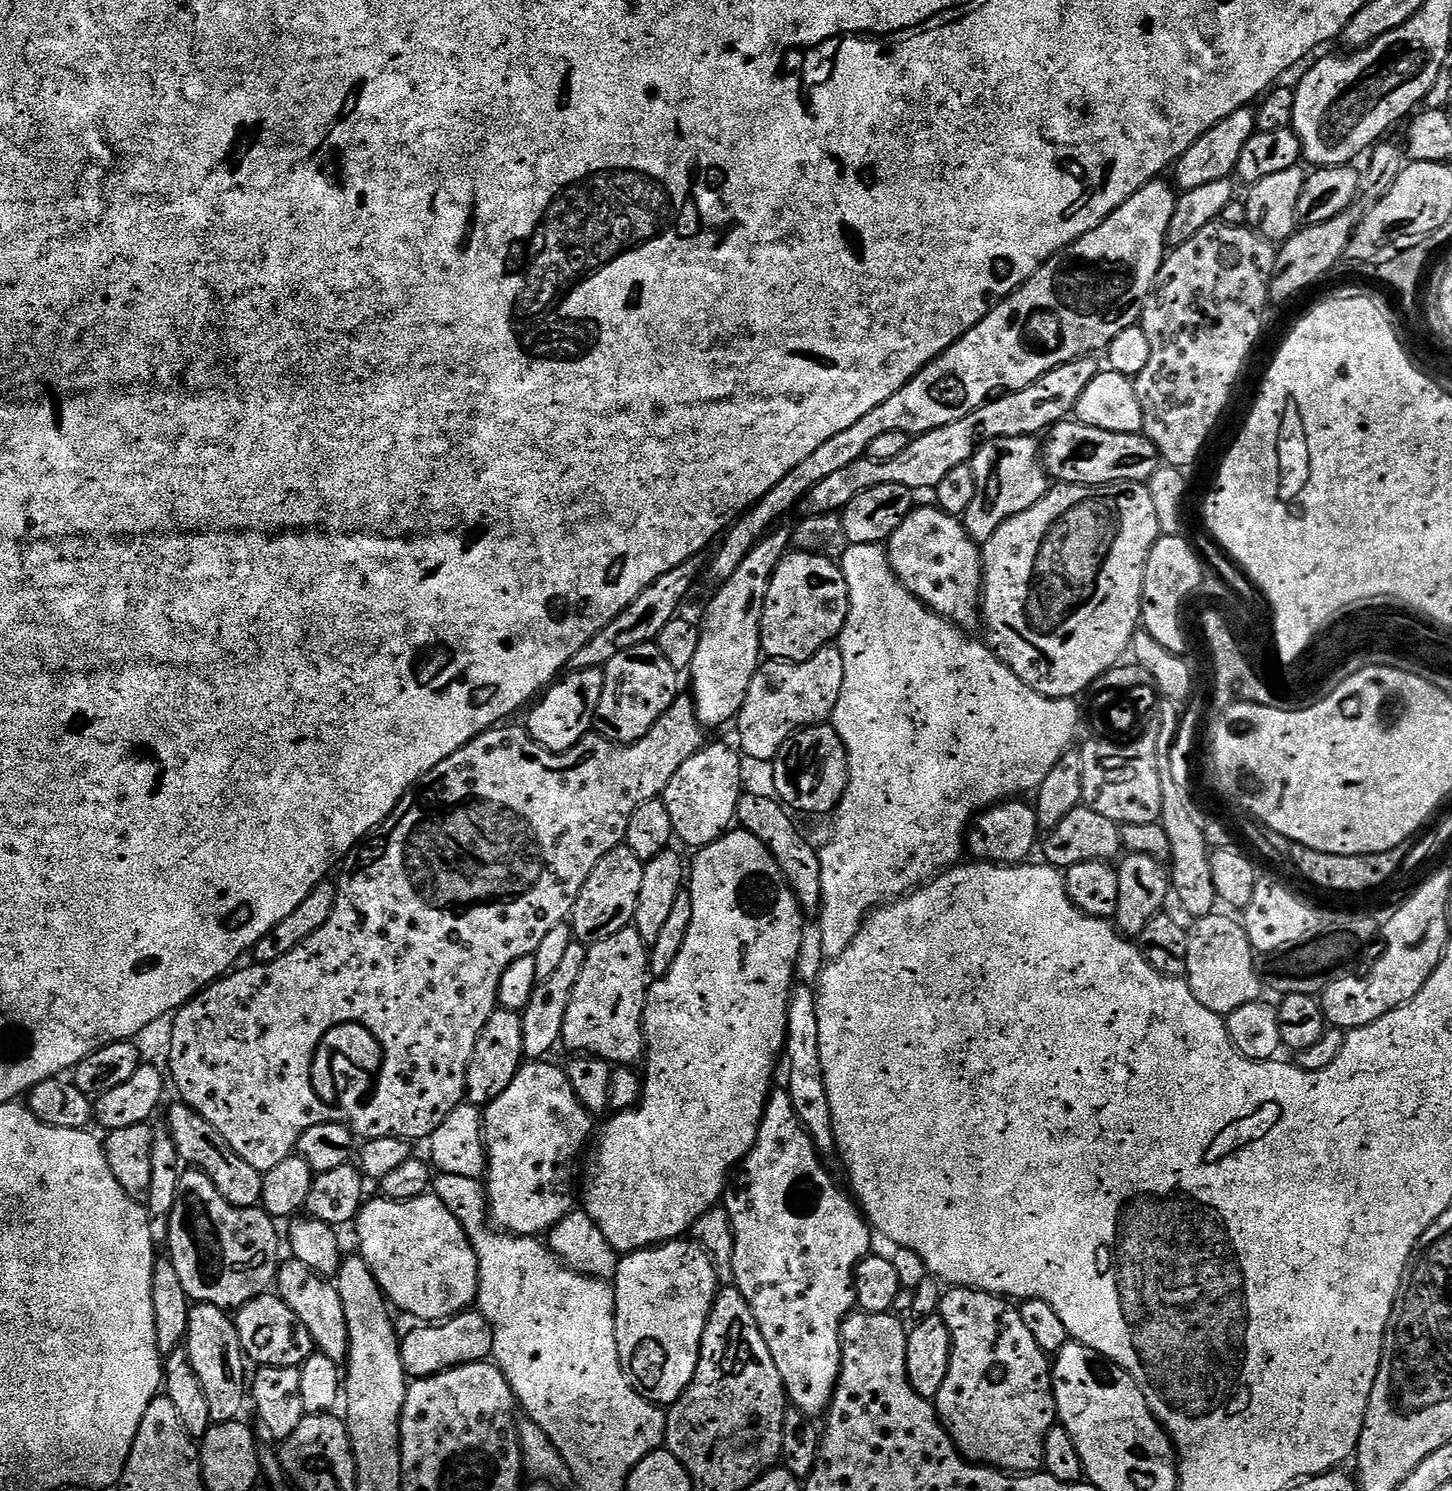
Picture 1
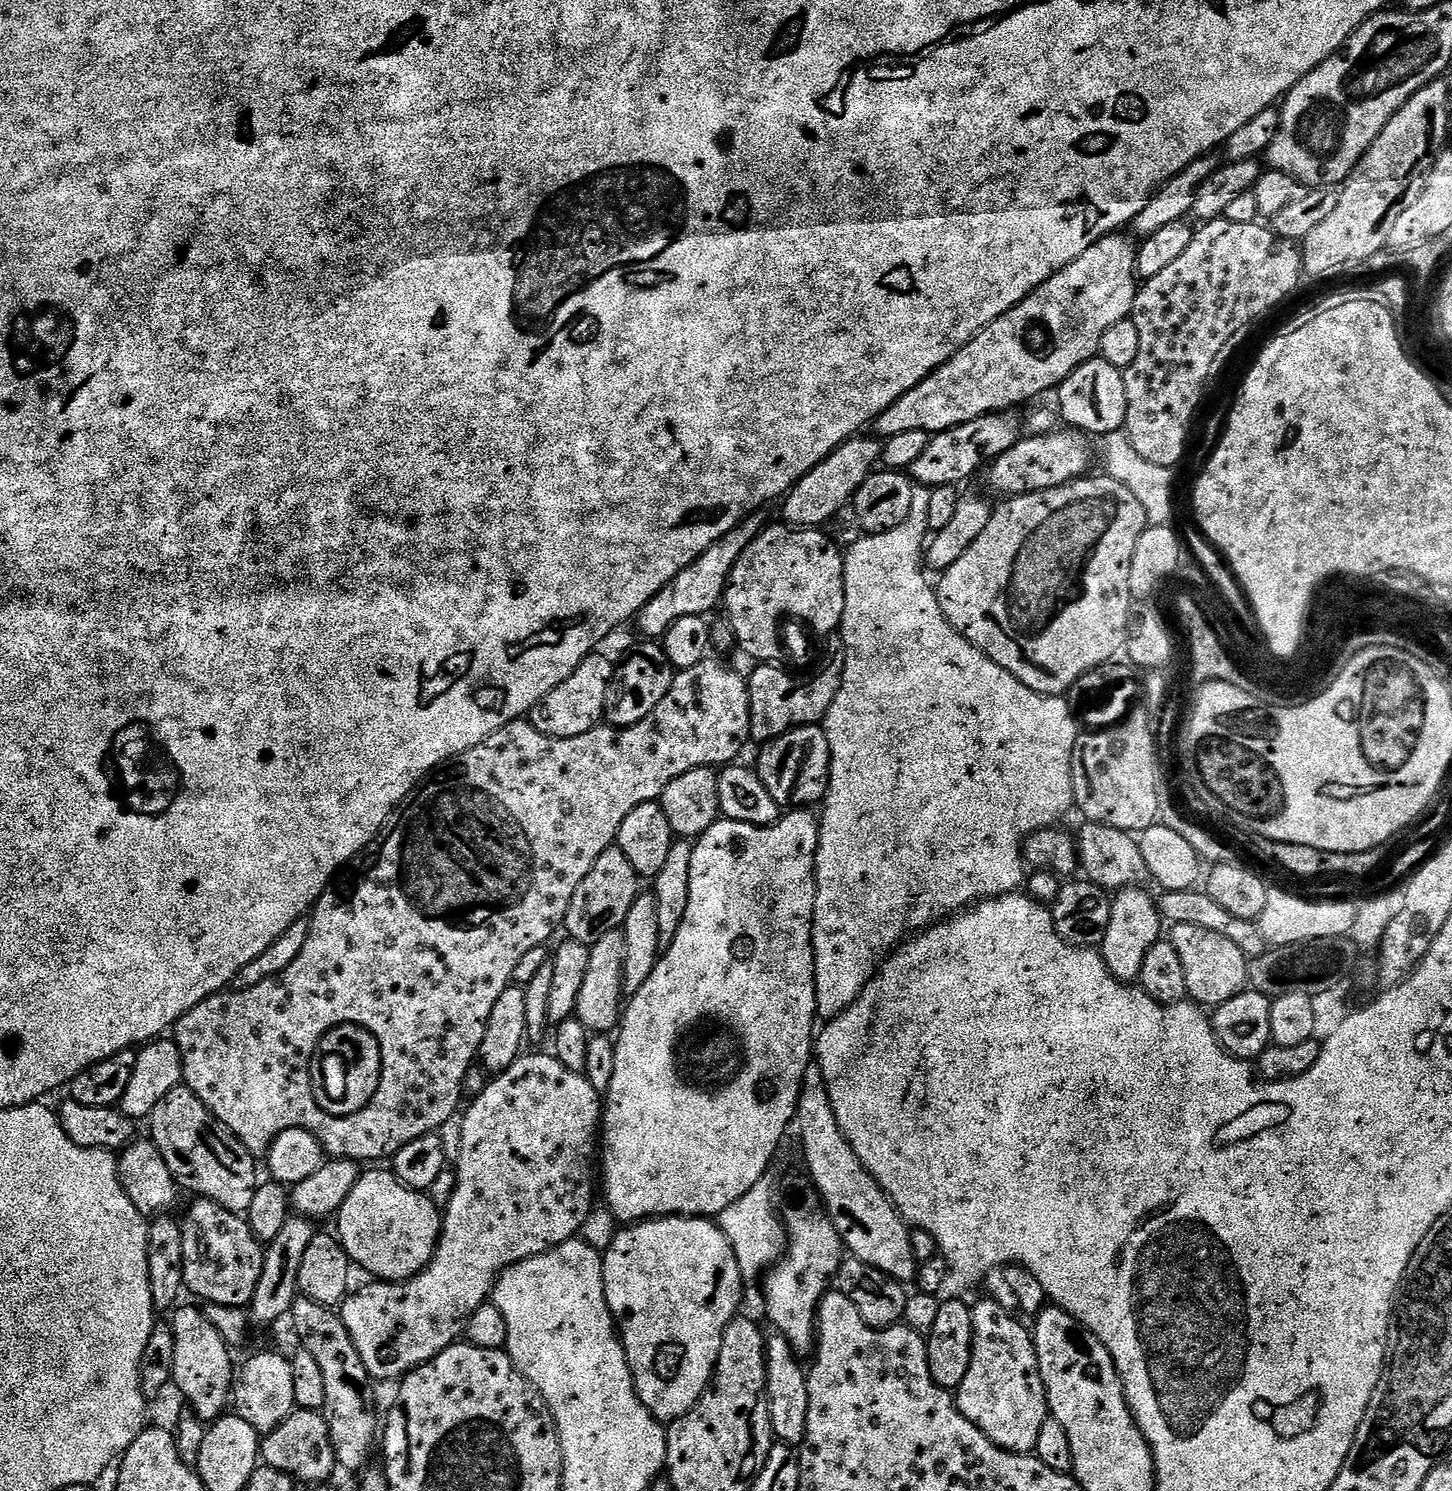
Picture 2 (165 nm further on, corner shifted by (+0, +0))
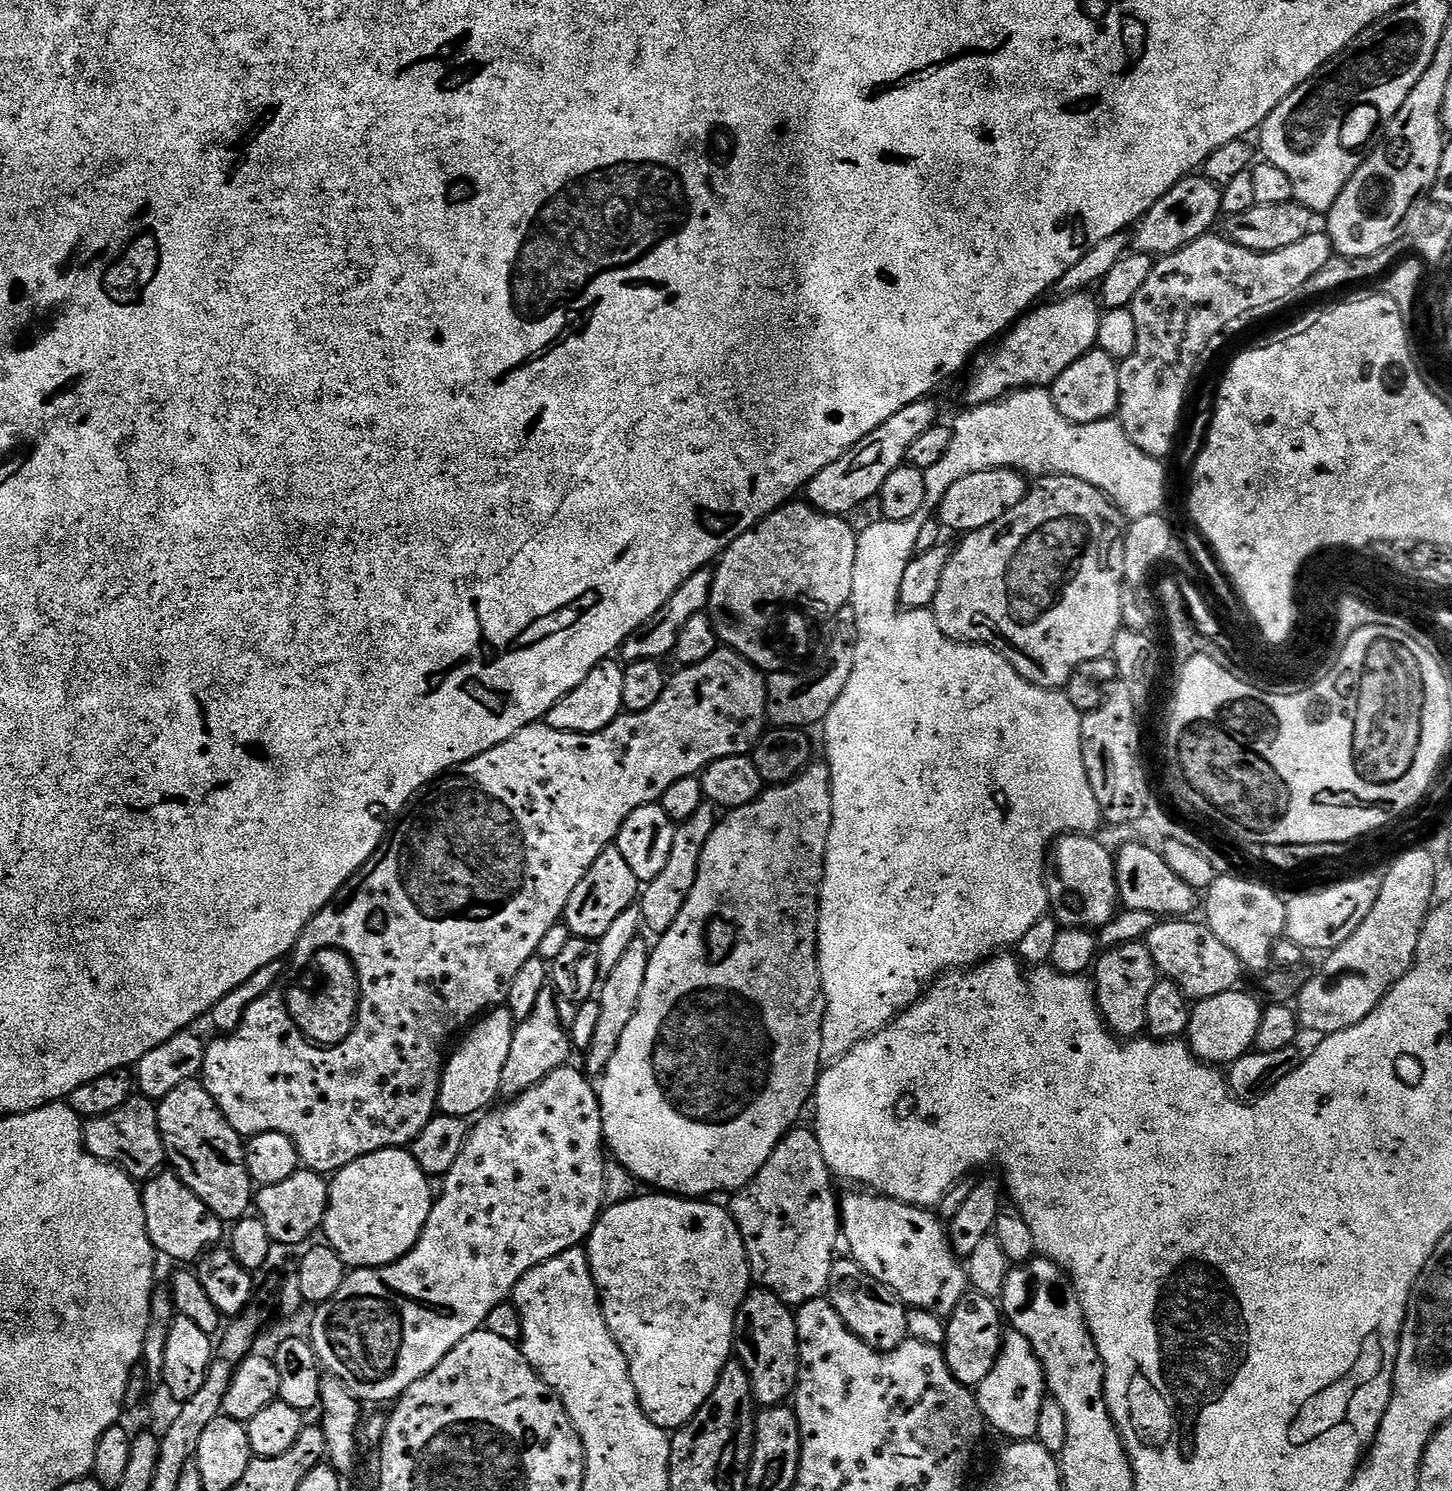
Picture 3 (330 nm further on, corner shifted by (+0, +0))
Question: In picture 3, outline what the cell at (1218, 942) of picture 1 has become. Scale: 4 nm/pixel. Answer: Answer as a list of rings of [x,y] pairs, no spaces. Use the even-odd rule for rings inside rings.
[[[1168,918],[1158,922],[1146,937],[1150,954],[1157,969],[1184,991],[1189,1001],[1195,1002],[1226,994],[1237,987],[1242,973],[1240,960],[1209,929],[1207,923],[1195,924],[1192,918]]]

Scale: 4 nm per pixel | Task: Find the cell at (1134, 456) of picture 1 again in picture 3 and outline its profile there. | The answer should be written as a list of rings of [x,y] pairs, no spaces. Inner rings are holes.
[[[991,468],[978,474],[966,474],[966,478],[958,478],[958,482],[946,490],[946,498],[942,498],[938,509],[938,519],[947,531],[949,528],[959,534],[977,532],[990,526],[990,522],[998,522],[1002,514],[1010,514],[1010,510],[1022,502],[1029,487],[1025,473],[1017,472],[1015,468]]]

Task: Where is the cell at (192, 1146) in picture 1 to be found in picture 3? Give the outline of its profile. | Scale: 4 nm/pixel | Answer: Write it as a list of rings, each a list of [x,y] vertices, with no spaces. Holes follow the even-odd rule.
[[[199,1079],[182,1082],[182,1086],[159,1100],[156,1113],[164,1155],[180,1181],[198,1194],[219,1220],[235,1222],[249,1215],[254,1204],[254,1185],[246,1166],[245,1141],[226,1122],[218,1102],[210,1098],[203,1083]]]

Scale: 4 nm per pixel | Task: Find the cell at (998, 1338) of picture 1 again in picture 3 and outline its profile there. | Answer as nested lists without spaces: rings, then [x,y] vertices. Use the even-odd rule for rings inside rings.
[[[1015,1330],[1005,1331],[1004,1344],[1000,1347],[994,1370],[982,1378],[979,1388],[975,1389],[976,1401],[983,1414],[987,1427],[1001,1432],[1012,1442],[1036,1440],[1038,1434],[1038,1414],[1046,1399],[1044,1371],[1039,1358],[1034,1354],[1030,1342]]]

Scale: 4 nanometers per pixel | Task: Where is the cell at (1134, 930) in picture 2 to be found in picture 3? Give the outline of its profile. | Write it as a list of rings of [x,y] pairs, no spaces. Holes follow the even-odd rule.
[[[1137,942],[1101,951],[1094,965],[1095,972],[1096,1002],[1105,1024],[1117,1037],[1139,1037],[1146,1028],[1146,1001],[1158,979],[1158,969],[1147,943]]]

